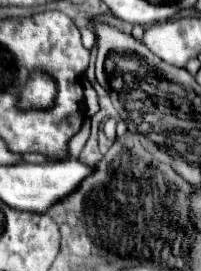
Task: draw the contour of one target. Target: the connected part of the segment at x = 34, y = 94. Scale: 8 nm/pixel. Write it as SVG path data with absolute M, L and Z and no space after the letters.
M32 74L28 86L20 92L20 106L22 108L44 108L52 106L56 96L56 86L46 74Z

